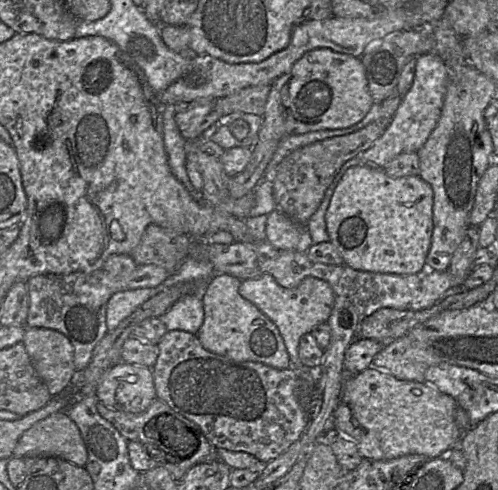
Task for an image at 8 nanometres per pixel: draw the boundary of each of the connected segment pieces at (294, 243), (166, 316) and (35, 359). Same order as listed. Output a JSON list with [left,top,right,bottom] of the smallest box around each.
[[266,208,314,252],[159,283,204,333],[21,328,76,397]]

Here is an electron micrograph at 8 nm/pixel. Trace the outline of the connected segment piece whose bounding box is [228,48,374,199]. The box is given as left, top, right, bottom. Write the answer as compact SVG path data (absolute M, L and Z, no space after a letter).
M317 48L305 53L291 70L271 84L263 123L257 143L252 148L252 159L245 170L230 178L230 195L238 199L262 182L266 169L281 140L289 135L317 130L340 129L360 122L374 105L368 87L364 65L360 57Z

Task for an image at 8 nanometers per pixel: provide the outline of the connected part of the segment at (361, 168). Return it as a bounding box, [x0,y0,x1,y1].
[326,164,434,274]

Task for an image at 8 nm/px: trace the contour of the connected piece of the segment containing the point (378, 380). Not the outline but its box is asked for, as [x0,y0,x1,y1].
[333,366,462,461]

